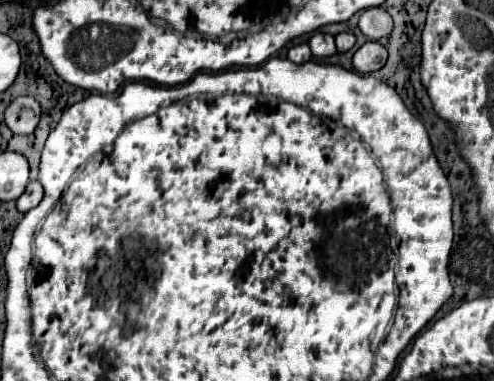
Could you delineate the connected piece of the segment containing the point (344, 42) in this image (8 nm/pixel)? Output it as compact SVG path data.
M348 31L336 35L336 45L338 45L338 51L340 51L340 53L348 51L348 49L354 45L354 41L356 41L356 37L354 37L352 33L348 33Z

